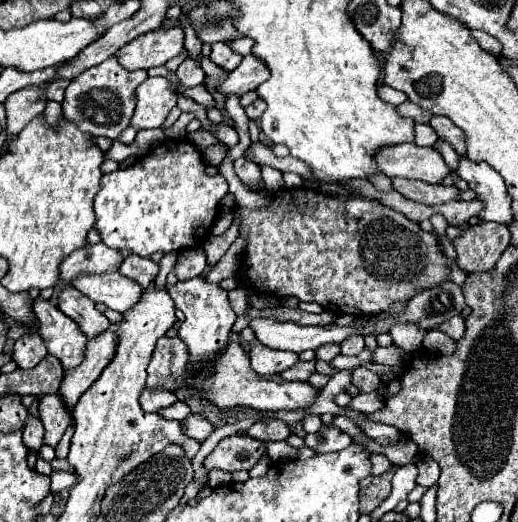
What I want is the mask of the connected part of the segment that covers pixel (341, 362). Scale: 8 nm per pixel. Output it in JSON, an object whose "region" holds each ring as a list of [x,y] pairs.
{"region":[[[364,348],[364,352],[358,354],[358,356],[344,356],[344,354],[336,356],[336,358],[330,362],[330,366],[336,368],[336,370],[354,370],[354,368],[362,366],[362,364],[368,362],[368,360],[370,360],[370,352],[368,352],[368,348]]]}

